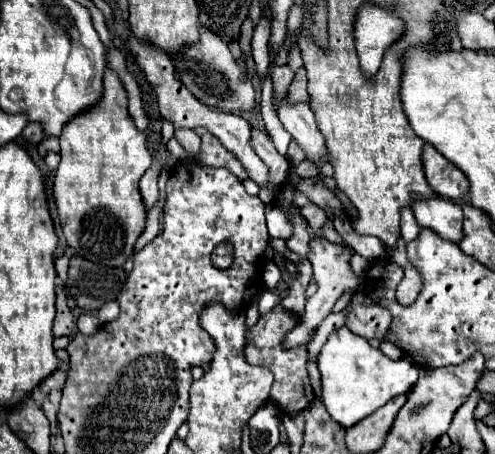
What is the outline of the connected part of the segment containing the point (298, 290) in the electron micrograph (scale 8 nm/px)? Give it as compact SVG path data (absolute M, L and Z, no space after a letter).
M271 240L273 246L273 262L277 264L277 268L281 270L281 278L287 284L287 298L281 300L281 304L297 314L303 314L305 308L305 290L313 278L311 272L311 262L307 262L307 258L291 252L285 246L285 240Z

